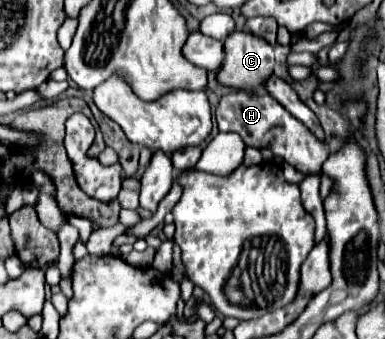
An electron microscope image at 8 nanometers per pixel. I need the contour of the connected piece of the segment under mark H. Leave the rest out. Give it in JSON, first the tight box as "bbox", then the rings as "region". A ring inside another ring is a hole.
{"bbox":[217,91,329,241],"region":[[[231,91],[231,93],[223,95],[217,105],[217,123],[219,123],[219,131],[239,133],[249,147],[257,147],[257,149],[267,147],[277,157],[283,157],[287,163],[291,163],[295,169],[299,169],[307,175],[299,183],[301,201],[303,201],[303,207],[315,217],[315,223],[317,223],[315,239],[321,241],[327,233],[323,199],[319,197],[321,163],[329,157],[325,141],[319,141],[299,119],[291,117],[291,113],[287,113],[287,109],[283,109],[283,105],[279,105],[279,101],[275,101],[267,91],[259,91],[259,93]]]}

